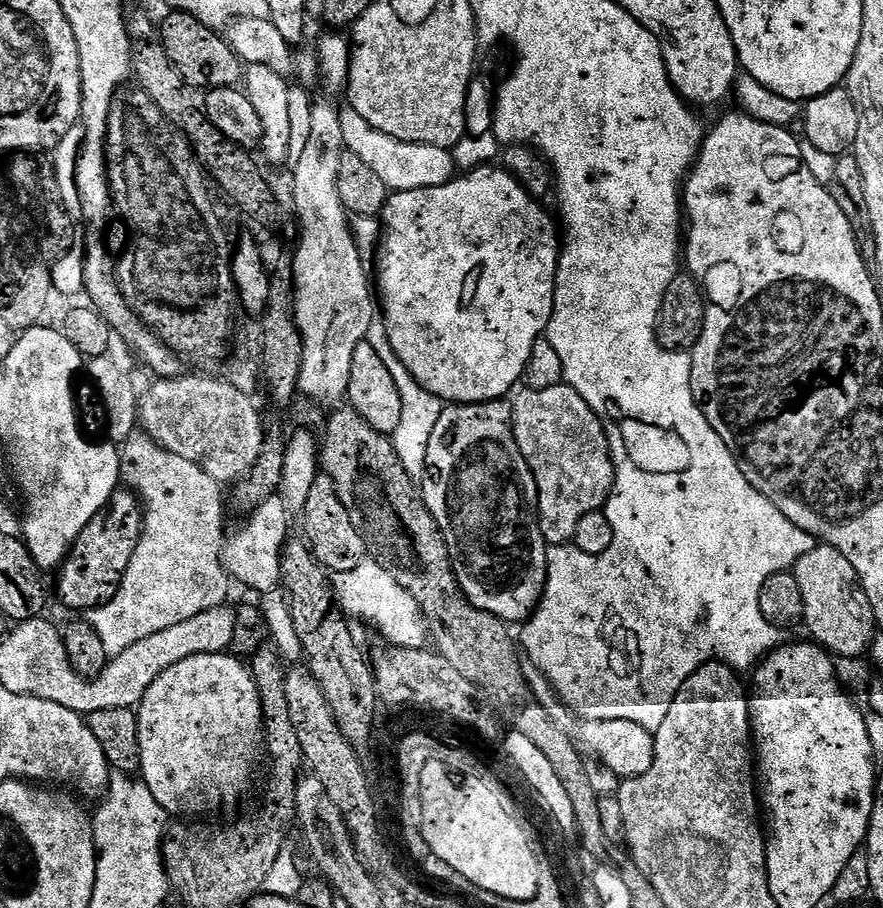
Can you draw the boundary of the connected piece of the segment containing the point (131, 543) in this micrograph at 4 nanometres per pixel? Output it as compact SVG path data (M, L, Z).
M117 490L108 499L108 504L103 512L99 512L92 521L78 534L78 538L72 543L67 558L58 569L60 575L60 600L68 608L76 612L87 614L94 608L101 608L103 604L109 604L118 594L122 586L122 578L130 566L130 558L134 558L134 550L138 550L140 540L144 536L144 505L140 503L139 496L131 490Z

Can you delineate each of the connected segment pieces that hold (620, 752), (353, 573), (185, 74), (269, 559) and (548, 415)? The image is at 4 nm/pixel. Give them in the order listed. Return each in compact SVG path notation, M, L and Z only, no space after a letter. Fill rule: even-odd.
M525 663L524 673L526 674L526 682L538 698L538 702L542 702L542 706L550 714L550 718L554 718L554 722L559 728L564 729L572 737L579 752L582 754L593 752L614 775L620 776L621 781L632 780L636 776L646 774L646 770L650 770L650 766L654 766L657 737L653 733L647 732L642 726L638 726L638 722L577 718L572 709L564 705L552 683L544 677L544 673L535 664Z
M362 563L354 570L339 573L335 577L334 591L345 613L349 617L357 616L358 619L373 624L389 640L389 645L397 648L425 647L429 643L430 633L424 611L383 563L372 563Z
M172 10L167 14L169 16L164 21L161 19L158 24L162 46L166 46L170 62L174 62L174 66L180 71L182 78L186 78L191 88L197 90L234 88L241 83L242 61L217 29L207 28L201 20L194 18L189 12Z
M274 494L269 500L259 504L256 511L247 517L248 525L237 536L227 537L224 545L224 566L235 583L237 580L238 583L253 588L256 594L281 587L280 567L284 561L284 546L290 539L288 519L288 505L279 495Z
M570 385L550 386L550 390L525 387L523 391L517 391L516 400L511 401L514 438L538 486L544 540L549 546L564 546L567 540L575 541L578 522L586 514L601 511L612 493L616 471L610 442L598 414Z

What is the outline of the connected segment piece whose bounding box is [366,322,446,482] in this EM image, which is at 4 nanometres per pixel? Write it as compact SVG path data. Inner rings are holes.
M383 322L372 323L366 342L370 346L374 346L374 350L382 358L382 362L386 362L386 370L390 370L390 375L394 378L394 386L398 386L398 394L402 398L402 422L398 422L398 430L393 432L390 437L394 450L398 454L398 458L402 458L402 466L406 466L406 474L410 474L410 478L414 481L423 481L426 471L426 446L430 442L430 434L434 430L434 426L438 426L438 418L444 412L445 401L430 394L430 390L421 386L414 378L414 374L410 374L410 370L406 370L406 366L402 366L388 337L388 328Z

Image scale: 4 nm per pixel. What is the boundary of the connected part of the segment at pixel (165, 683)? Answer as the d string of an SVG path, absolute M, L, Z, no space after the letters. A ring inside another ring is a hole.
M222 652L194 654L194 658L185 658L183 662L178 662L178 666L170 666L170 670L166 670L166 674L162 674L162 678L158 678L158 682L154 682L150 690L146 690L146 698L142 698L136 712L136 721L140 747L139 775L150 794L154 794L154 802L158 802L158 806L162 806L169 817L176 816L172 818L204 818L207 812L222 807L227 800L232 800L239 792L246 791L256 767L260 764L260 756L262 760L262 753L266 748L266 717L256 677L252 675L249 665L243 659Z

